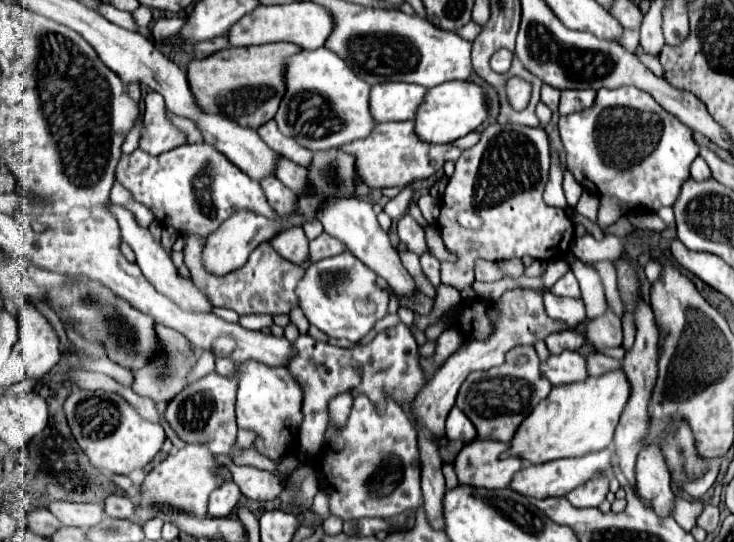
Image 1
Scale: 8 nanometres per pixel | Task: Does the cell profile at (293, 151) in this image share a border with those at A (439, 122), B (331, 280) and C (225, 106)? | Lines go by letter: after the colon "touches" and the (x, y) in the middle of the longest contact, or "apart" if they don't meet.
A: apart
B: apart
C: touches (265, 123)

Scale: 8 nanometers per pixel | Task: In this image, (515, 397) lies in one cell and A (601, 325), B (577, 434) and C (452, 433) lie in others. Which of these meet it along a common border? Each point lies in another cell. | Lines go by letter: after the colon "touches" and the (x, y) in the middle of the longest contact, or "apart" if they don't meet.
A: apart
B: touches (529, 414)
C: touches (468, 418)

